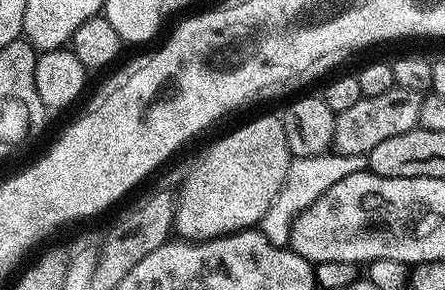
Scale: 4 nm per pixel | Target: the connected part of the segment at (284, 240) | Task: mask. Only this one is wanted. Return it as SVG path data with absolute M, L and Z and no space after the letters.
M329 152L324 155L293 157L281 183L280 191L273 199L272 205L264 214L258 225L259 231L264 233L266 240L273 245L285 247L289 243L291 226L295 218L308 206L326 193L336 182L350 174L365 172L369 169L369 156L358 154L340 155Z

